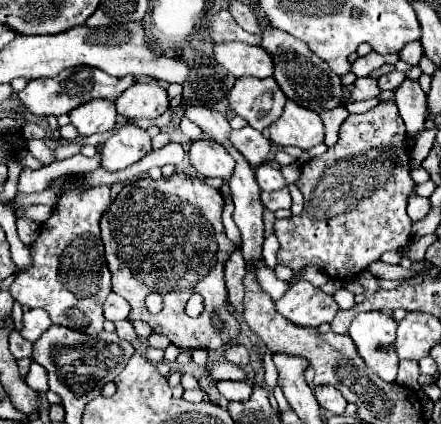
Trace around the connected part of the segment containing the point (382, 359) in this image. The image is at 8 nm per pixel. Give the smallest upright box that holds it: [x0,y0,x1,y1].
[349,311,399,381]

